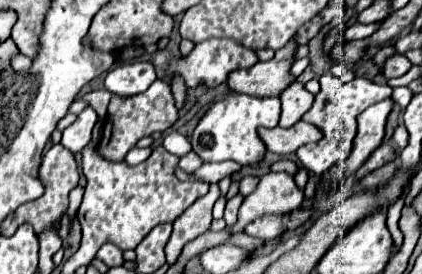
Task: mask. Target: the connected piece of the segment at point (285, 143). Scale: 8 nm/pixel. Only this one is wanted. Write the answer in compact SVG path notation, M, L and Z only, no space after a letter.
M297 121L293 127L287 127L287 129L281 129L281 127L263 129L263 127L259 127L259 137L269 151L287 155L287 153L295 153L301 145L319 141L321 131L315 125L309 125L305 121Z

